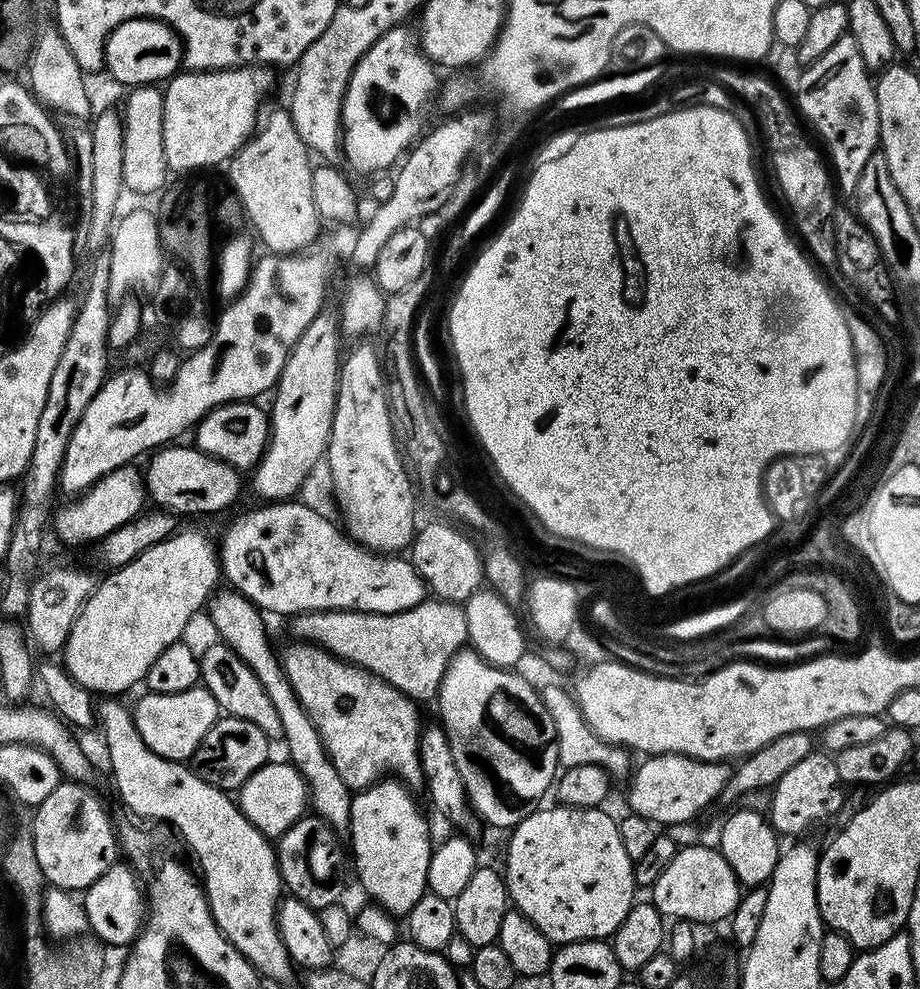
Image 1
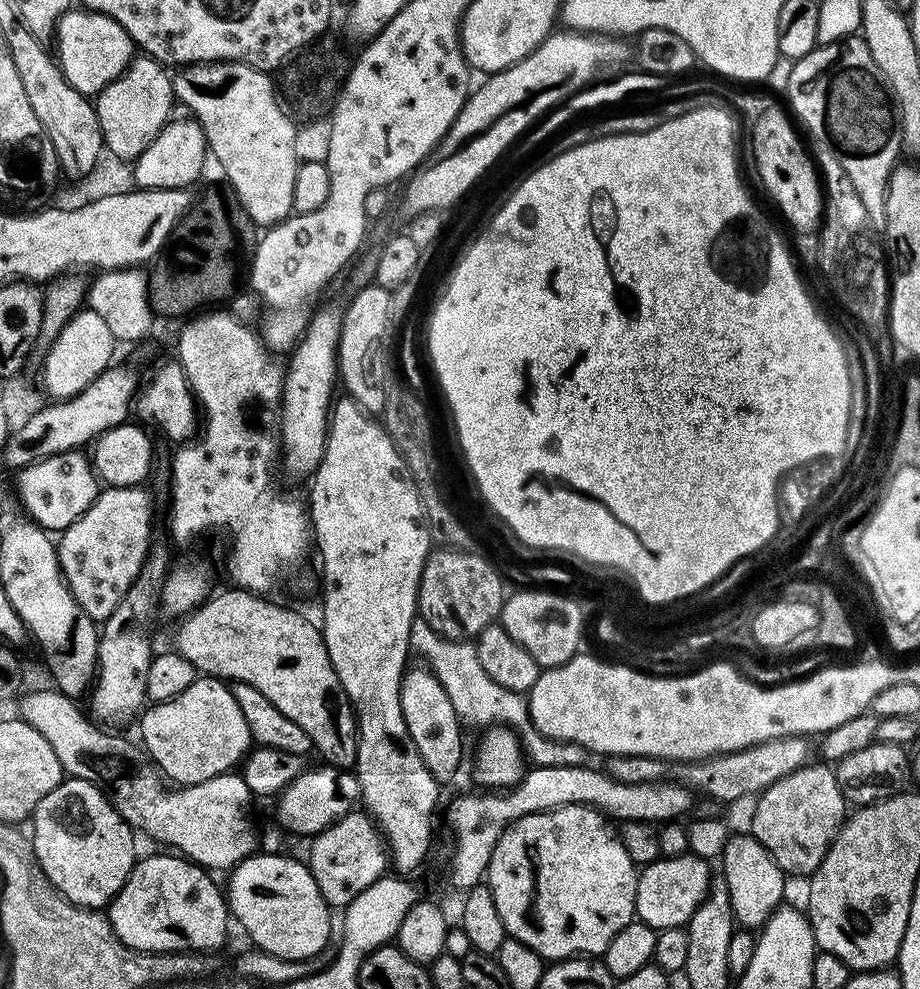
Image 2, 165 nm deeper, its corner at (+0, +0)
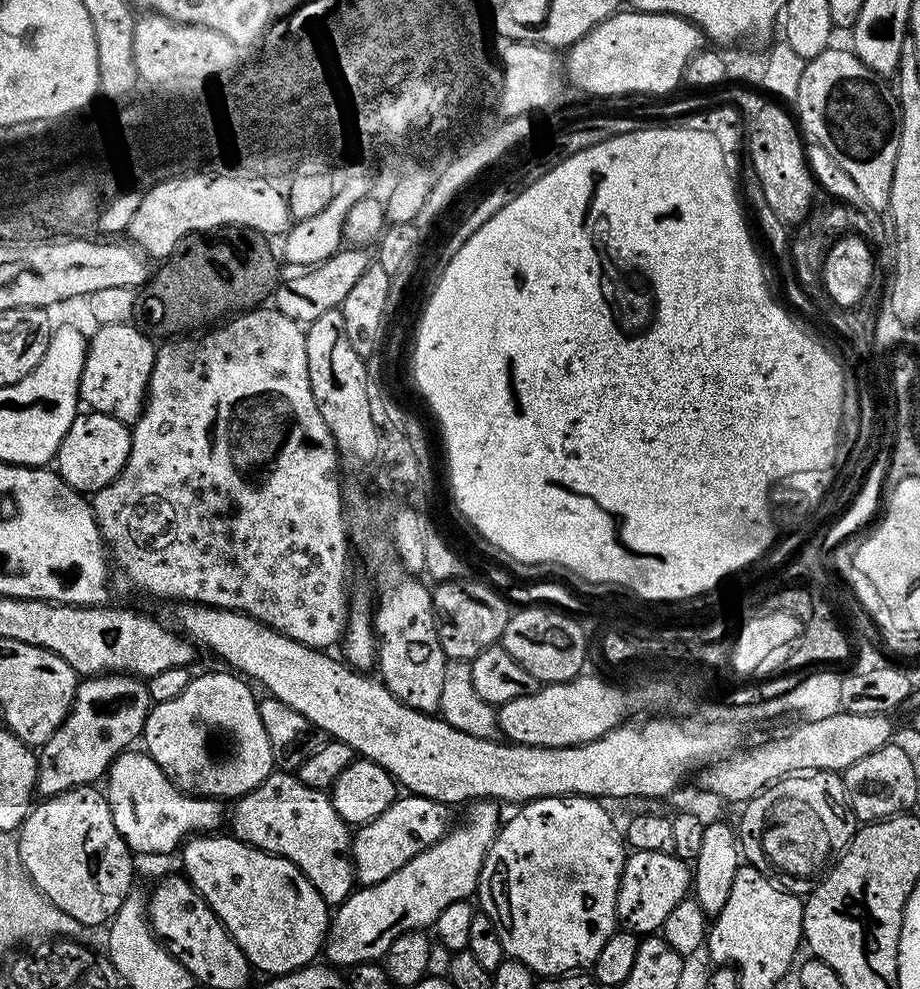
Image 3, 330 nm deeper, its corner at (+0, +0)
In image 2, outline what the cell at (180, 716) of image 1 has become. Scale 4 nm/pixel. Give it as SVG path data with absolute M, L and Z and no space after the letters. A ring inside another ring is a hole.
M201 675L178 698L170 698L170 702L152 704L139 717L139 722L144 751L169 781L177 780L175 783L180 786L231 773L254 744L231 687L211 676Z

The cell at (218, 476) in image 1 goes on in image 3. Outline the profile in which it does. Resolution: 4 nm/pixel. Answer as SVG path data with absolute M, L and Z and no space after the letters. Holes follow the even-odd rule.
M91 410L81 411L74 422L70 422L70 430L66 430L62 446L58 446L54 461L55 471L76 492L94 494L114 482L114 478L118 478L130 458L131 441L129 425L118 418Z

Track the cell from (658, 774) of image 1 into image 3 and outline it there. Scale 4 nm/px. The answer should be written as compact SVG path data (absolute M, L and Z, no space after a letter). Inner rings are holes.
M477 800L467 808L464 820L453 825L434 846L416 855L382 882L355 889L335 909L322 949L329 965L352 968L381 959L394 938L433 927L450 903L467 900L479 889L485 855L496 840L502 822L501 807L495 801Z

